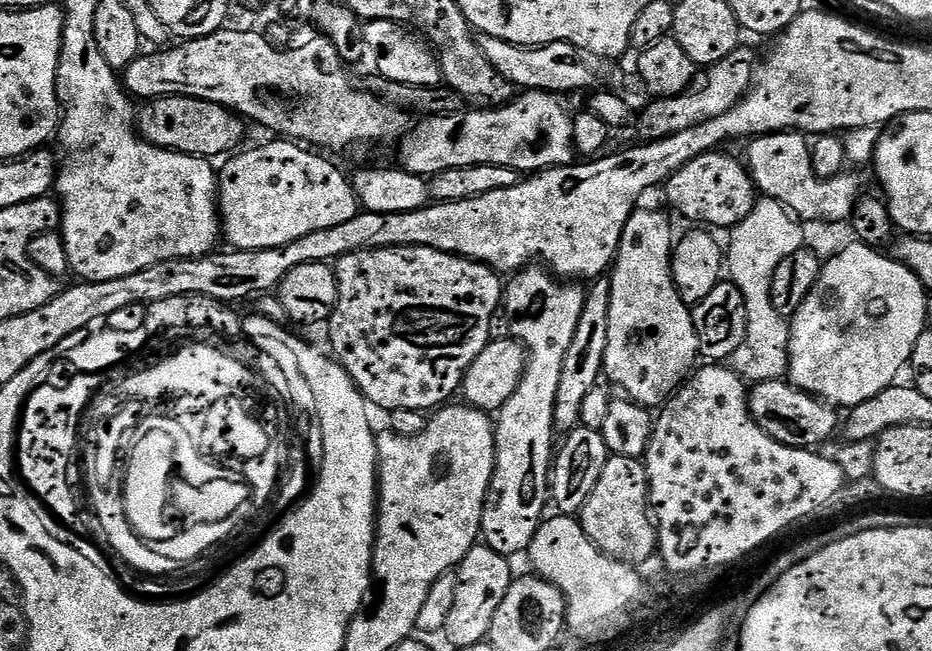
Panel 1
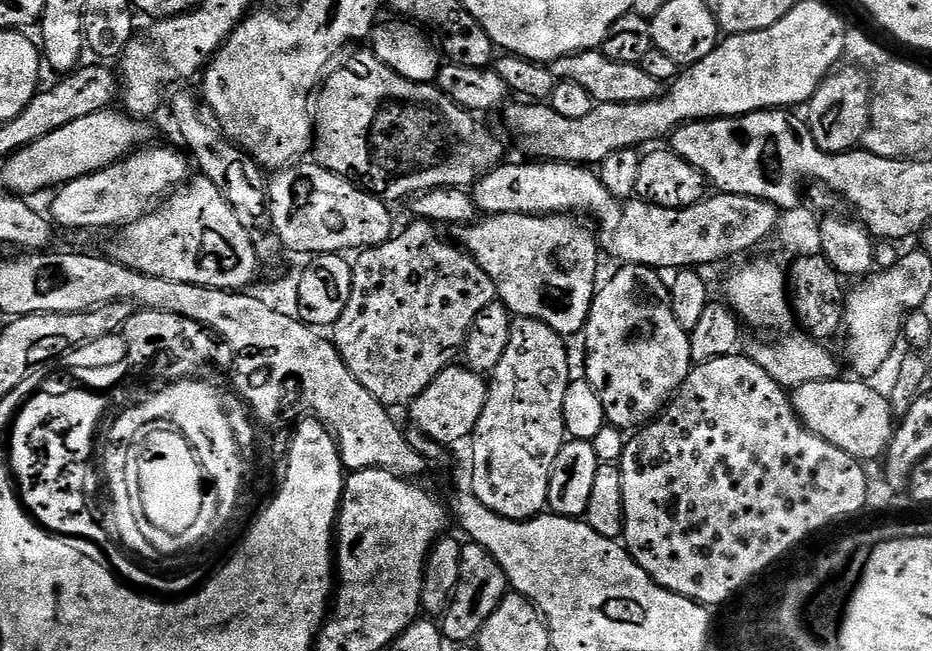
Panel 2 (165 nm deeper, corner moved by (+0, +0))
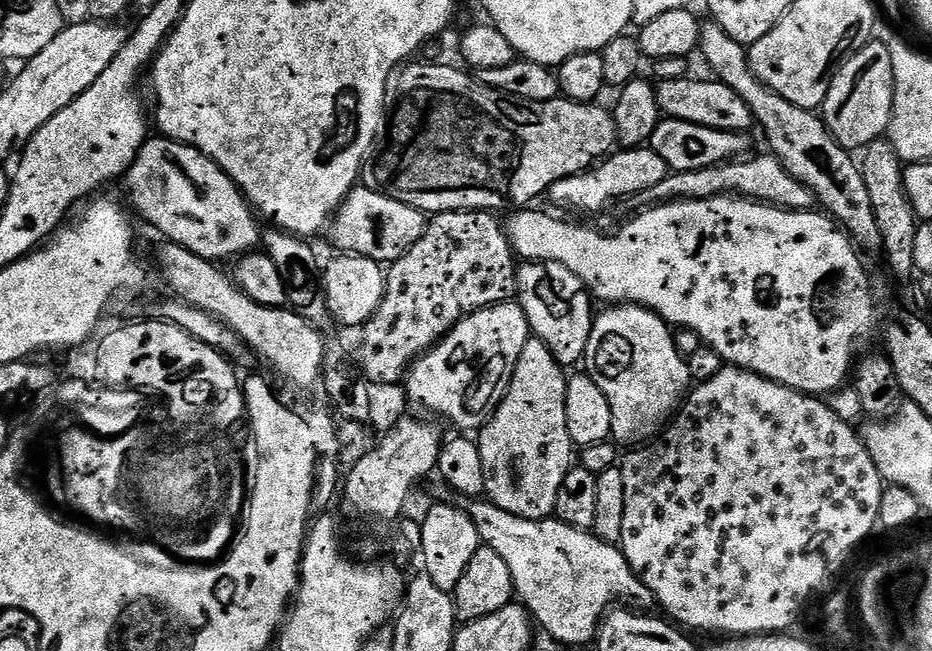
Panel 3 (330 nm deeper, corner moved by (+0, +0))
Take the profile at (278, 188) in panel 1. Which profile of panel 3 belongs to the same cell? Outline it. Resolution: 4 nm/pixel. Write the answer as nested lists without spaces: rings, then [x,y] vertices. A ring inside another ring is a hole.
[[[357,186],[353,188],[348,199],[341,204],[335,216],[332,217],[330,233],[332,232],[333,246],[341,253],[365,256],[376,260],[381,266],[388,266],[393,260],[402,258],[402,254],[406,254],[410,250],[410,246],[414,246],[414,242],[418,242],[418,238],[422,238],[425,227],[426,216],[420,209],[406,206],[406,202],[398,202],[394,198],[390,198],[387,191],[377,190],[372,186]]]

